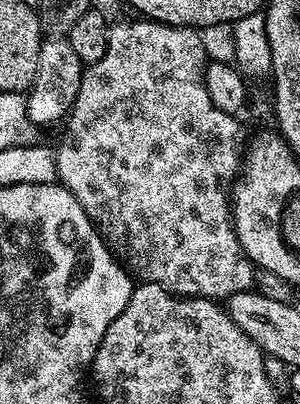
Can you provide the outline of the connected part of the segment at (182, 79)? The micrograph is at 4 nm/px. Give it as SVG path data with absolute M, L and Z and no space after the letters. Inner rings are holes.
M139 21L140 23L120 23L108 32L108 44L102 61L87 64L80 76L78 97L74 101L70 114L67 116L68 131L76 143L68 143L61 151L55 152L56 173L59 182L82 205L88 220L96 226L96 231L103 237L104 244L117 260L137 280L145 283L157 283L170 292L185 297L210 299L213 301L227 300L230 295L239 291L247 291L253 286L252 271L254 264L245 257L240 249L240 242L232 226L230 210L230 188L237 178L242 165L242 139L240 143L240 119L226 113L210 101L210 93L206 93L204 85L204 69L206 58L202 47L202 37L195 27L172 27L169 23L155 21Z

